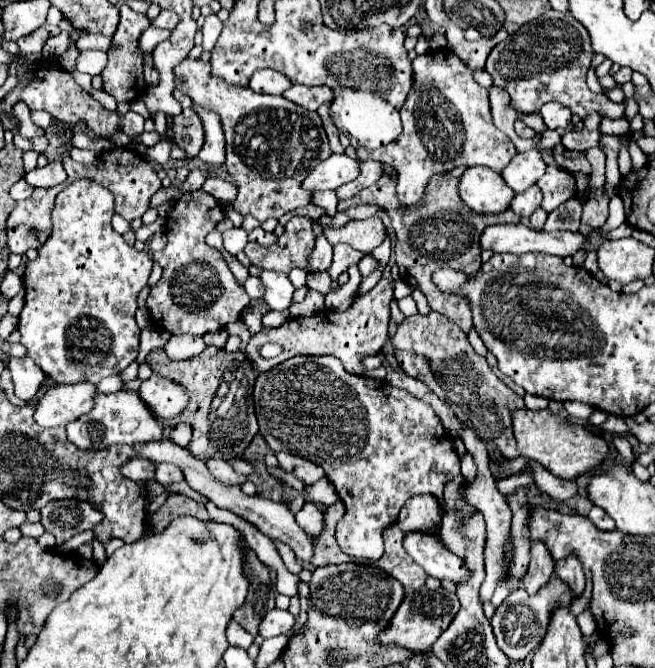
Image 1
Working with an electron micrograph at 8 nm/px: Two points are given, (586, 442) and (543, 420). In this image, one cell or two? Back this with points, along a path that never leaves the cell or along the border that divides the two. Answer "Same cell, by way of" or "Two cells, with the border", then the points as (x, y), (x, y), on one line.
Same cell, by way of (565, 434)

